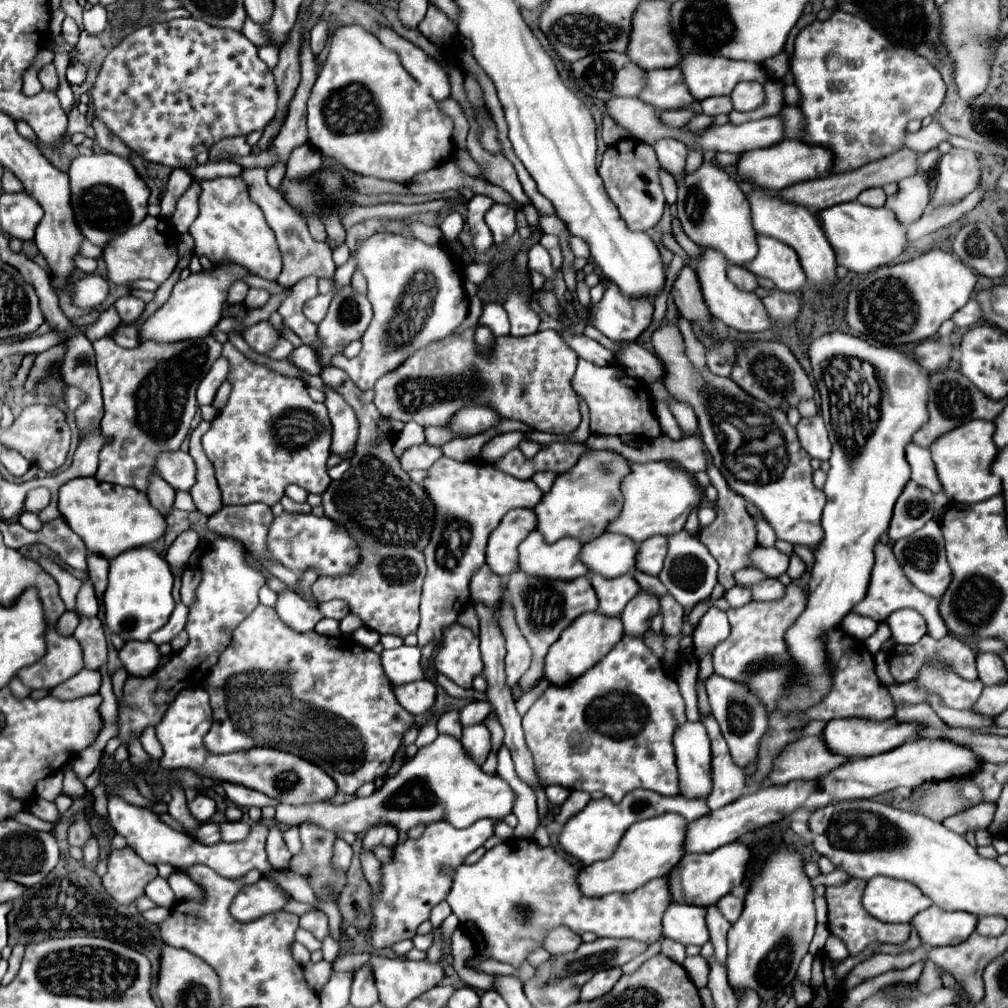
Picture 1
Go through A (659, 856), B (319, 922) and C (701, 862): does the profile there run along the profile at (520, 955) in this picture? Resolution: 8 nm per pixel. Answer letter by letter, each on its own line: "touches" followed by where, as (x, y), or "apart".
A: touches (611, 892)
B: apart
C: touches (668, 889)

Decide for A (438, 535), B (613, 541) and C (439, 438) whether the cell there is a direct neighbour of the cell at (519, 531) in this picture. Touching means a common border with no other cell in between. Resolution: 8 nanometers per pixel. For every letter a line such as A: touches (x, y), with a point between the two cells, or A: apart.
A: touches (497, 526)
B: apart
C: apart

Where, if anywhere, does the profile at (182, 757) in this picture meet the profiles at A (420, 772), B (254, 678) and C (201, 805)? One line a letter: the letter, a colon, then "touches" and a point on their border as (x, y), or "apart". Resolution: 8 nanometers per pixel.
A: touches (302, 804)
B: touches (259, 746)
C: apart

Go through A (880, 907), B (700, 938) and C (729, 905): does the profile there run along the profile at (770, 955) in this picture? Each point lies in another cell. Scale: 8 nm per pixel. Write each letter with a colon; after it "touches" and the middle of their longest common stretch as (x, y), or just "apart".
A: apart
B: apart
C: touches (739, 914)

